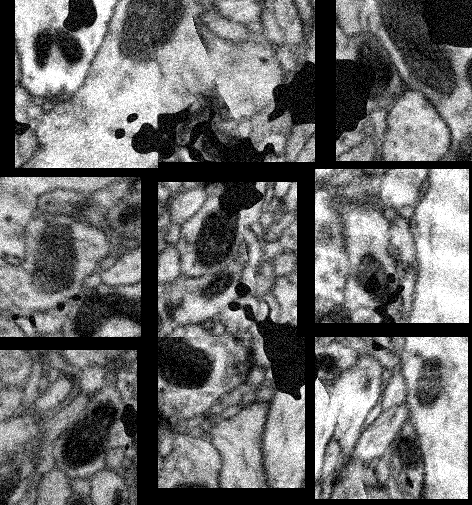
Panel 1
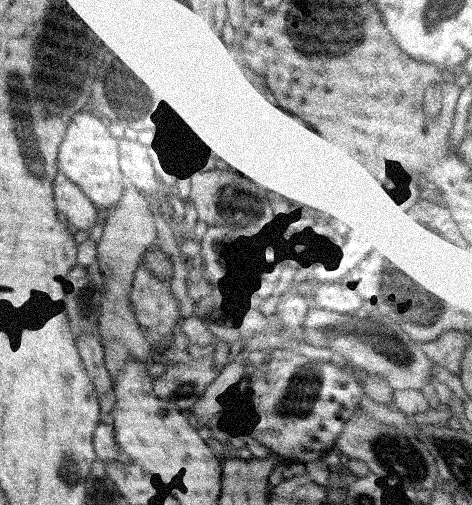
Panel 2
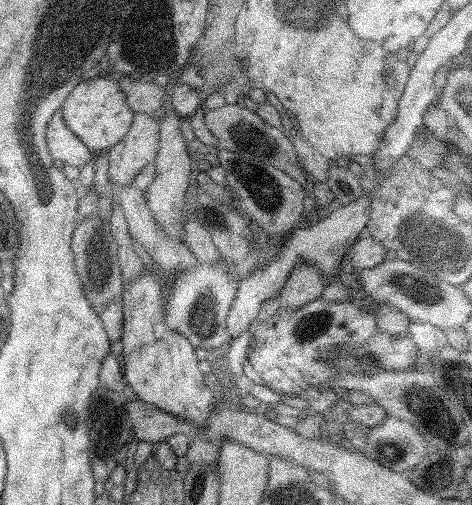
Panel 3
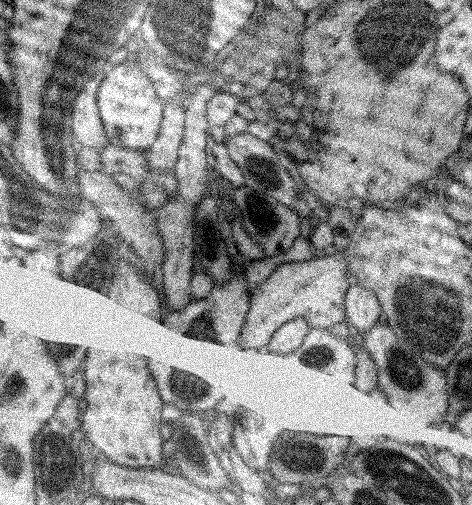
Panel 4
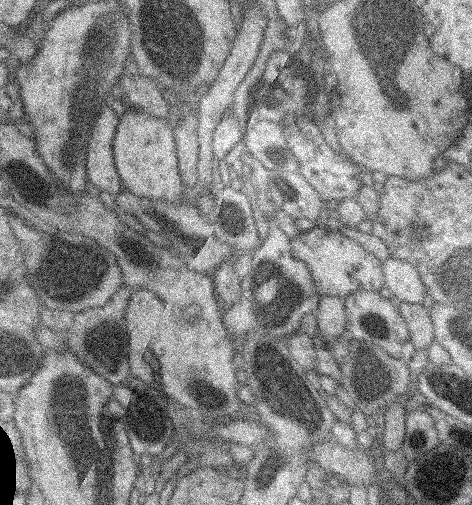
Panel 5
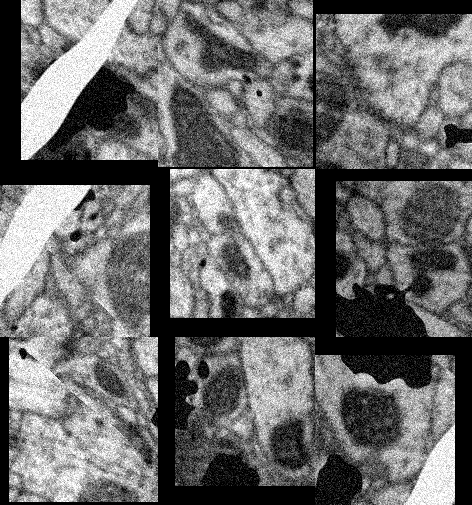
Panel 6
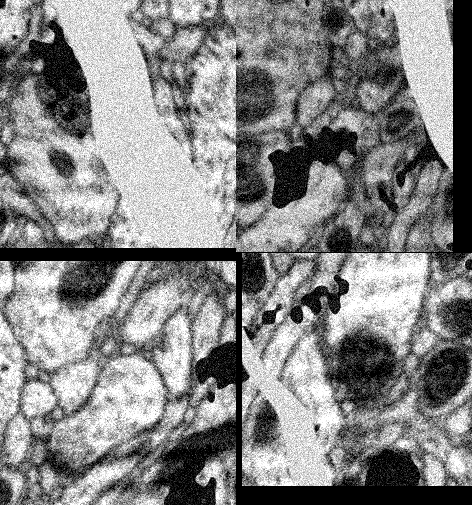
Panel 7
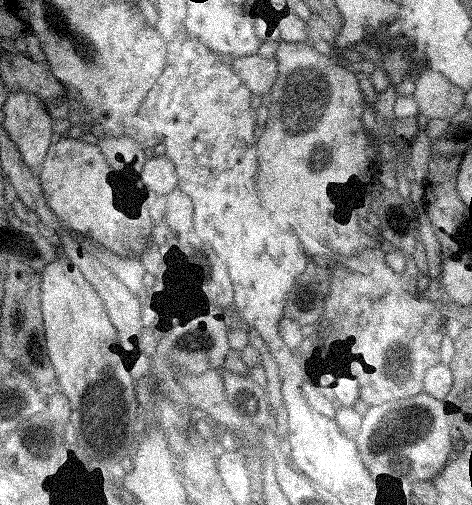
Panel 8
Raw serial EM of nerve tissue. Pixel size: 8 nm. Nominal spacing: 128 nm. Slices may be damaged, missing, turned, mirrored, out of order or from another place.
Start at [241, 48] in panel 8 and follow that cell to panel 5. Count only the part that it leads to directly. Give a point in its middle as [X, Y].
[293, 13]

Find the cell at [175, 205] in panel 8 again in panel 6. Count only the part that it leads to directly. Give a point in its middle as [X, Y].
[212, 205]

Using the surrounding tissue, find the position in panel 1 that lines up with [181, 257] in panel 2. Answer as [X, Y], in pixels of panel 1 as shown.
[278, 248]

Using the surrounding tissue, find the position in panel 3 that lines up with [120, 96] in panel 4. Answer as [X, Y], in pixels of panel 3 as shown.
[87, 109]

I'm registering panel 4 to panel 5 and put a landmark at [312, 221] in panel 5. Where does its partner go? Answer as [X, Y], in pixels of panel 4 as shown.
[283, 252]

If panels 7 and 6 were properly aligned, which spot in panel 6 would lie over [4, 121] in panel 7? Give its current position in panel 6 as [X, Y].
[385, 122]

